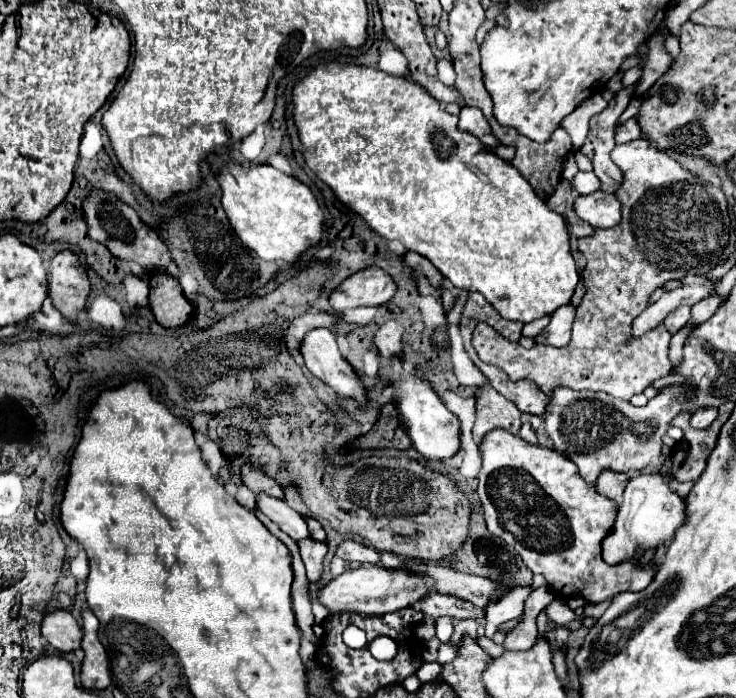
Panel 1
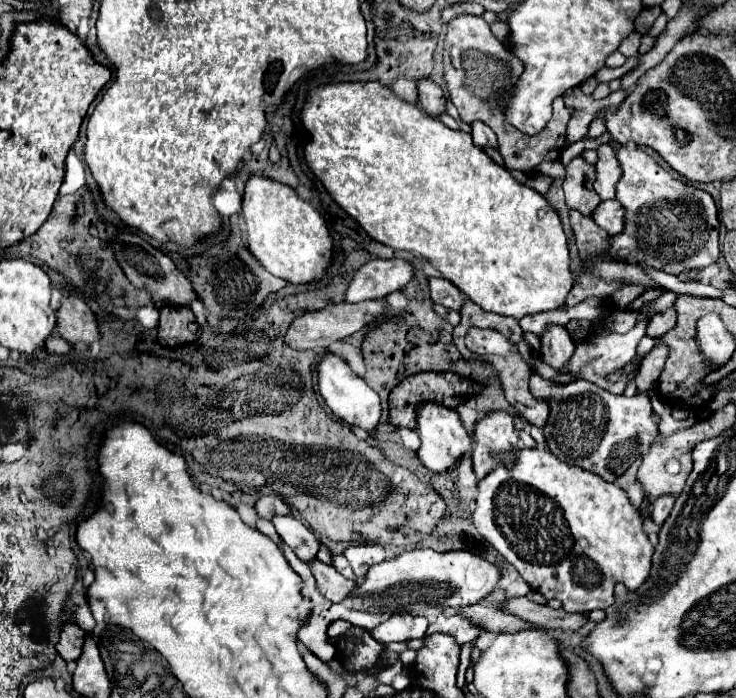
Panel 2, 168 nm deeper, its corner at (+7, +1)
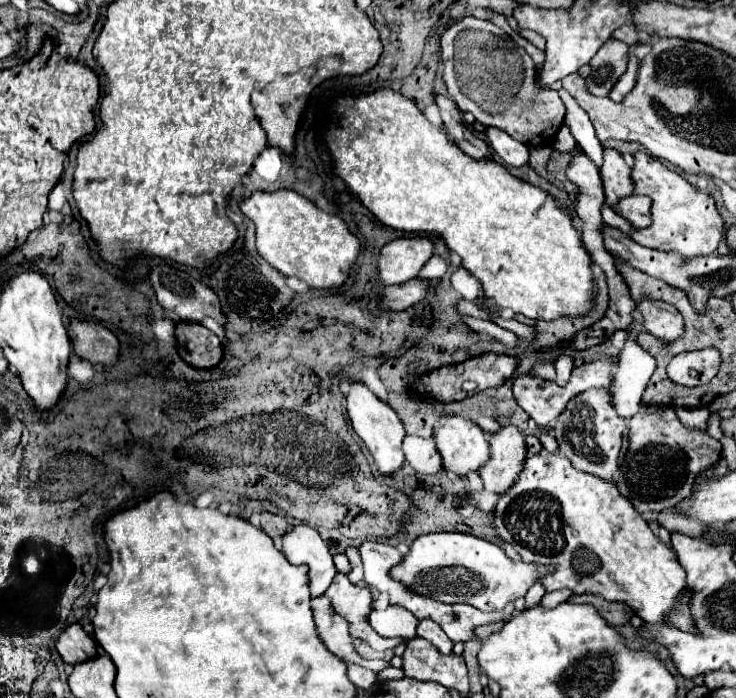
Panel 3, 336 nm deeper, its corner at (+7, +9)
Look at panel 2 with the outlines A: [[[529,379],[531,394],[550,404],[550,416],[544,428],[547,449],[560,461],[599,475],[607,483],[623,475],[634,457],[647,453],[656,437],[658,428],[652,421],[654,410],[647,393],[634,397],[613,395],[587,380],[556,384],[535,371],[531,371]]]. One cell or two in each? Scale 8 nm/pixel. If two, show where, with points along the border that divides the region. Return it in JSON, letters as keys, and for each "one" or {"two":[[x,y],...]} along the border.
{"A":"one"}

